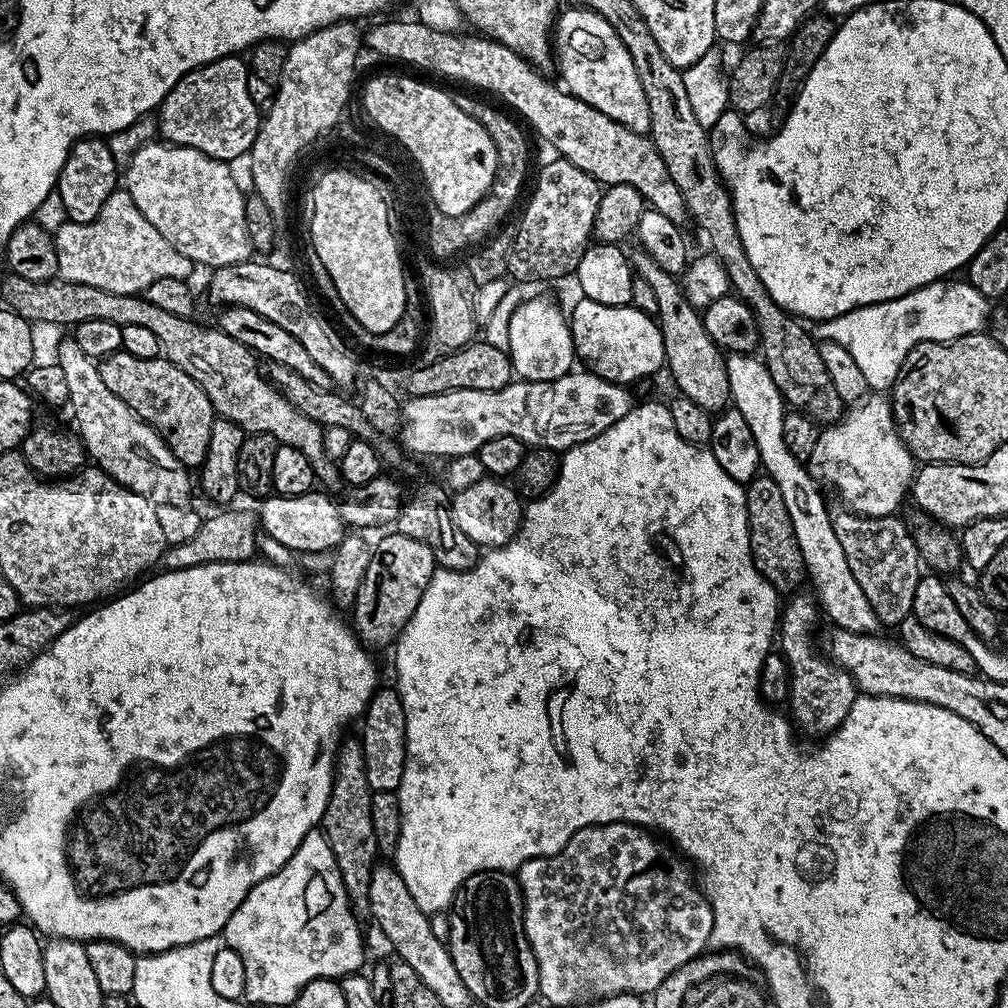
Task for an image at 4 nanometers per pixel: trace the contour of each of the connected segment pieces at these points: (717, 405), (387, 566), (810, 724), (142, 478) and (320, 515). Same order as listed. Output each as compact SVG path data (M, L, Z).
M643 250L631 253L632 270L649 286L654 286L654 295L658 301L658 323L665 343L666 372L672 375L677 384L679 395L698 402L710 413L719 414L729 407L730 378L726 374L725 353L716 345L714 338L706 334L704 317L686 298L681 281L672 276L650 254Z
M395 530L389 532L389 536L375 541L370 567L366 570L366 578L362 578L354 605L354 631L368 646L391 645L399 637L406 622L410 622L414 610L418 610L418 602L422 602L422 594L426 594L426 586L430 586L430 578L438 567L426 542L418 538L406 538L406 534Z
M804 591L789 595L778 612L778 648L790 670L790 694L786 704L792 707L791 723L801 733L804 731L808 736L827 738L840 728L850 714L850 706L854 706L858 689L847 670L833 664L821 649L821 653L816 649L812 631L822 621L822 611L817 597L811 591Z
M63 335L57 362L65 375L70 408L76 411L75 427L89 459L124 488L141 494L142 498L155 506L189 507L192 488L194 492L194 480L190 478L189 469L174 458L164 439L148 423L140 420L120 398L107 389L97 361L82 354L82 350L78 350L78 342L71 335Z
M313 490L297 496L263 497L259 501L258 524L276 544L289 548L293 554L301 552L330 552L344 541L346 525L340 517L340 509L335 499L331 500L323 491Z

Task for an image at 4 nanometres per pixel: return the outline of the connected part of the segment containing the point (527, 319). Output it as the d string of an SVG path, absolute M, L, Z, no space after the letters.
M533 295L514 310L510 320L510 342L506 349L508 357L512 360L513 373L521 380L553 380L562 378L566 373L573 371L574 347L571 338L571 326L565 309L562 310L552 300L544 296Z

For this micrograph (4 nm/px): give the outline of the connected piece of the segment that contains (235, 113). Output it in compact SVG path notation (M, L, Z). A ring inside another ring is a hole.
M239 55L224 56L209 64L204 64L186 73L166 94L155 113L158 136L161 141L174 144L178 148L193 148L215 160L233 162L239 156L247 157L252 143L260 129L261 109L250 98L248 89L248 66Z

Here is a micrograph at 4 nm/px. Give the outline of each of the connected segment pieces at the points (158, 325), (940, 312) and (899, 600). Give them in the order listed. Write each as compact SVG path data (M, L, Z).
M9 275L7 279L3 303L32 324L50 322L61 326L75 326L90 322L90 318L102 318L121 326L146 326L146 330L158 334L163 359L178 366L178 370L186 370L186 374L190 374L190 378L194 378L194 382L198 382L198 386L206 390L206 398L210 398L217 417L234 422L246 434L270 434L281 444L302 450L302 454L310 458L316 479L321 485L325 484L325 489L341 487L342 477L337 461L328 457L323 448L325 429L322 425L296 409L271 379L256 369L258 357L255 352L242 346L242 342L234 342L234 338L220 331L219 327L199 328L195 319L166 314L166 310L154 306L140 294L110 294L110 290L98 290L94 286L82 286L59 278L30 282L26 278Z
M945 278L922 286L897 300L862 306L841 316L819 321L815 325L814 336L817 341L838 342L838 346L850 350L862 374L866 374L869 385L876 390L888 390L900 376L904 359L918 345L947 342L981 331L990 320L988 307L988 297L969 284L967 279Z
M843 501L828 505L830 522L841 543L847 563L883 627L899 627L912 613L914 593L922 575L916 539L896 516L860 516Z

